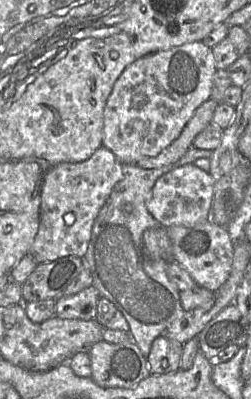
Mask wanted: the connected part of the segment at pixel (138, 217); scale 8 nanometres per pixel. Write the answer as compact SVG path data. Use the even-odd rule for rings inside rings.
M192 146L177 162L161 168L143 169L133 163L123 164L123 178L115 185L96 217L86 254L82 257L83 265L92 274L92 286L123 314L132 341L145 357L150 353L154 340L185 312L180 302L180 291L168 277L168 261L150 260L143 254L144 231L161 226L148 211L147 202L160 176L199 158L210 159L212 153Z

